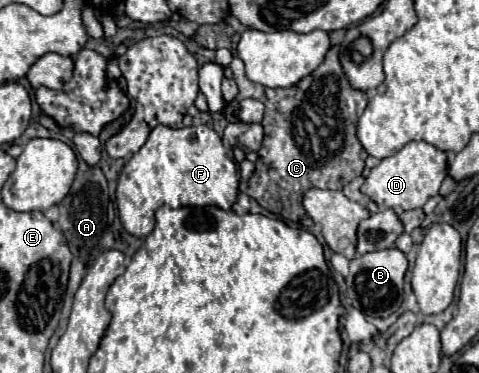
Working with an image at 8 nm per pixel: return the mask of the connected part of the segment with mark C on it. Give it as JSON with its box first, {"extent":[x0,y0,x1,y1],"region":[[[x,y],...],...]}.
{"extent":[229,48,367,222],"region":[[[337,48],[327,52],[323,64],[311,72],[311,76],[305,76],[297,86],[291,88],[273,90],[251,82],[245,76],[245,66],[237,56],[229,68],[239,86],[237,100],[257,98],[265,104],[265,118],[261,124],[267,130],[259,150],[259,160],[253,176],[239,184],[239,190],[257,200],[259,206],[281,216],[283,220],[299,222],[305,218],[301,200],[309,188],[319,186],[341,190],[347,182],[363,172],[363,146],[353,134],[353,126],[357,126],[357,120],[367,106],[367,96],[365,92],[353,90],[347,84],[337,58]]]}

